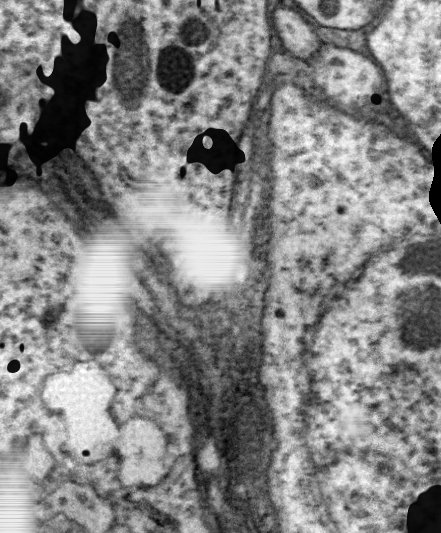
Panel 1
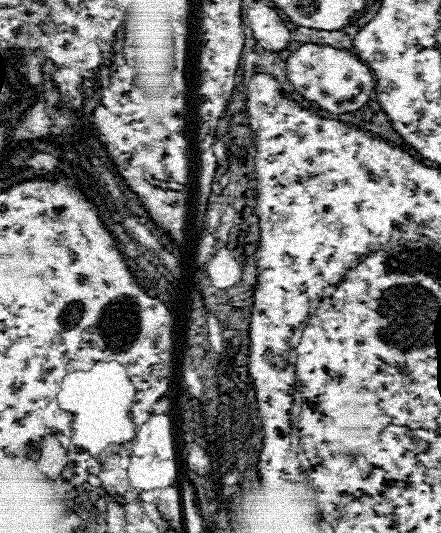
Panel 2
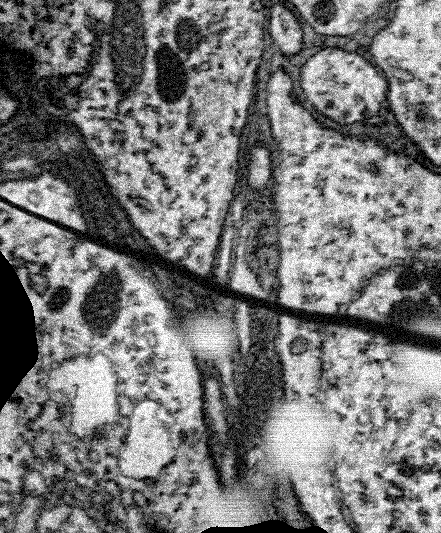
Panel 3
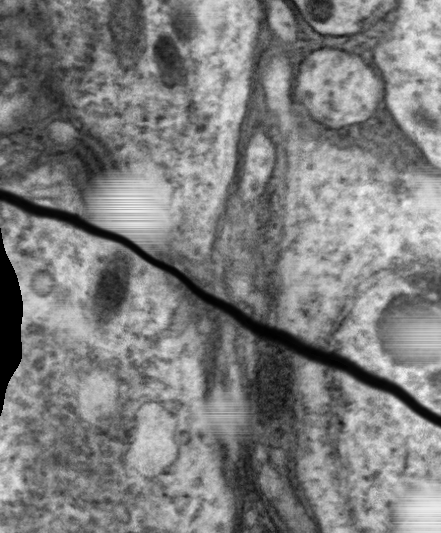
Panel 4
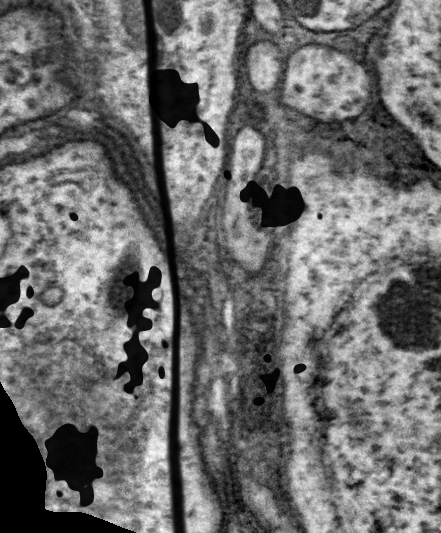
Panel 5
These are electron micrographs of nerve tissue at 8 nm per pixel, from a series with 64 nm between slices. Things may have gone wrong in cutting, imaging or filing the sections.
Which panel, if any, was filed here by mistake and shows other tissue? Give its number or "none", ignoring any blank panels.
none

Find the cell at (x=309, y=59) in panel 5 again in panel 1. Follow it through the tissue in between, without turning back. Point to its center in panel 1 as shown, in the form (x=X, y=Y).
(x=347, y=76)

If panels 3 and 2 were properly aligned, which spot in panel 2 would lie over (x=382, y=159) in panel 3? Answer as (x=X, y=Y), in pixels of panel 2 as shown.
(x=370, y=155)

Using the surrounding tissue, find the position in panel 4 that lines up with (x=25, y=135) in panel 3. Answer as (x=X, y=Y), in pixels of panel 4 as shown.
(x=22, y=135)

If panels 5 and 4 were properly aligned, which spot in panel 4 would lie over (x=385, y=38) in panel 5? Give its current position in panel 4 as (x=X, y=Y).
(x=392, y=42)

